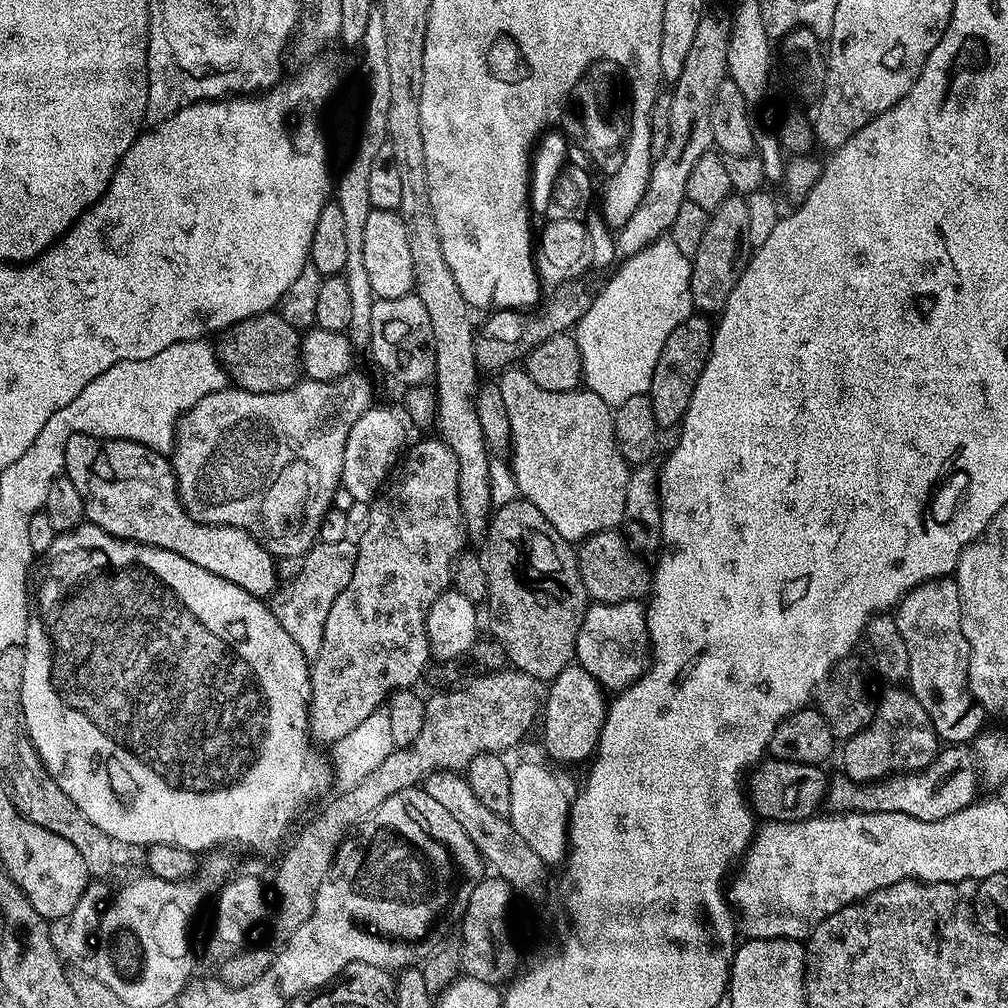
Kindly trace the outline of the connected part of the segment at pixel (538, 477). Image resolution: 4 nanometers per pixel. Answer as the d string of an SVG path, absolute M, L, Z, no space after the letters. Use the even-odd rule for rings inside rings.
M512 366L504 371L508 372L501 374L498 385L501 404L509 420L510 467L519 495L536 506L552 529L569 542L581 542L600 531L619 529L630 466L616 445L613 409L593 392L542 390L542 386L535 384L519 367Z

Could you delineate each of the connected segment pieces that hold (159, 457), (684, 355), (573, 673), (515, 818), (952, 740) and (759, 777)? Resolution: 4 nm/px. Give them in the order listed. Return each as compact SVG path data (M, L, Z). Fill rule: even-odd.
M76 432L66 442L63 475L67 476L70 482L74 482L74 490L78 490L84 503L87 523L96 524L103 532L117 536L119 540L132 540L135 544L149 544L151 548L182 554L186 562L194 562L194 566L202 566L202 570L210 570L210 574L218 574L218 578L226 578L226 582L242 586L242 590L246 590L251 596L268 598L277 591L277 561L251 534L241 528L200 524L184 513L180 496L176 493L176 475L172 472L167 455L150 450L127 438L112 439Z
M692 314L687 320L681 320L674 334L666 338L666 346L662 346L662 351L655 362L654 374L651 375L646 395L651 402L651 410L659 429L675 429L690 406L694 386L706 366L708 351L712 349L714 328L711 323L707 324L704 320L707 319L700 314Z
M577 664L562 670L547 688L546 706L542 708L542 740L547 754L560 764L587 761L595 753L605 723L608 702L604 690L585 668Z
M520 764L511 769L510 778L510 814L514 830L522 834L522 842L544 860L545 865L559 865L565 859L568 847L568 814L570 796L564 793L562 785L548 768L540 764Z
M929 580L911 588L894 612L898 630L902 630L902 638L906 638L906 650L910 650L907 687L922 710L926 710L937 737L952 746L974 741L986 721L985 713L973 701L972 691L968 689L970 646L957 627L958 616L953 604L959 598L960 591L955 582Z
M765 759L751 769L746 780L746 795L752 811L764 822L798 822L817 815L828 799L830 776L827 776L824 770L819 764Z

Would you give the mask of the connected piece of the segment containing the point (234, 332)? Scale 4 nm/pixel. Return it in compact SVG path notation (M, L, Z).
M275 311L263 312L260 316L251 316L238 322L232 328L224 329L219 333L217 340L220 341L215 342L214 351L229 381L241 392L257 392L258 394L287 392L298 383L298 377L302 372L300 367L301 339L302 336L298 329L290 326L290 322L286 322Z

